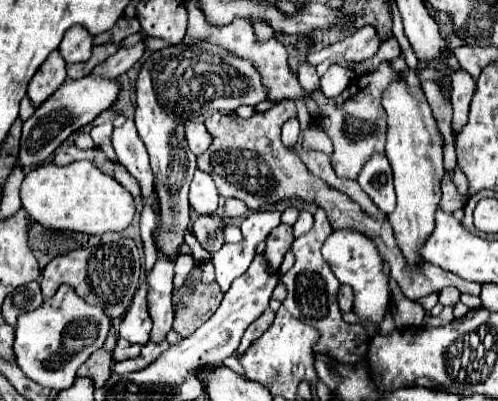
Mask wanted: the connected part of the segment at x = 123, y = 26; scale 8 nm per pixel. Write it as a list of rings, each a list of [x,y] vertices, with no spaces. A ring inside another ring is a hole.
[[[121,18],[111,30],[99,34],[99,36],[95,38],[95,44],[119,42],[121,38],[125,38],[125,36],[129,36],[129,34],[135,34],[135,32],[139,32],[139,30],[141,30],[141,26],[139,26],[139,20],[137,20],[137,18],[133,18],[133,20],[125,20],[125,18]]]

